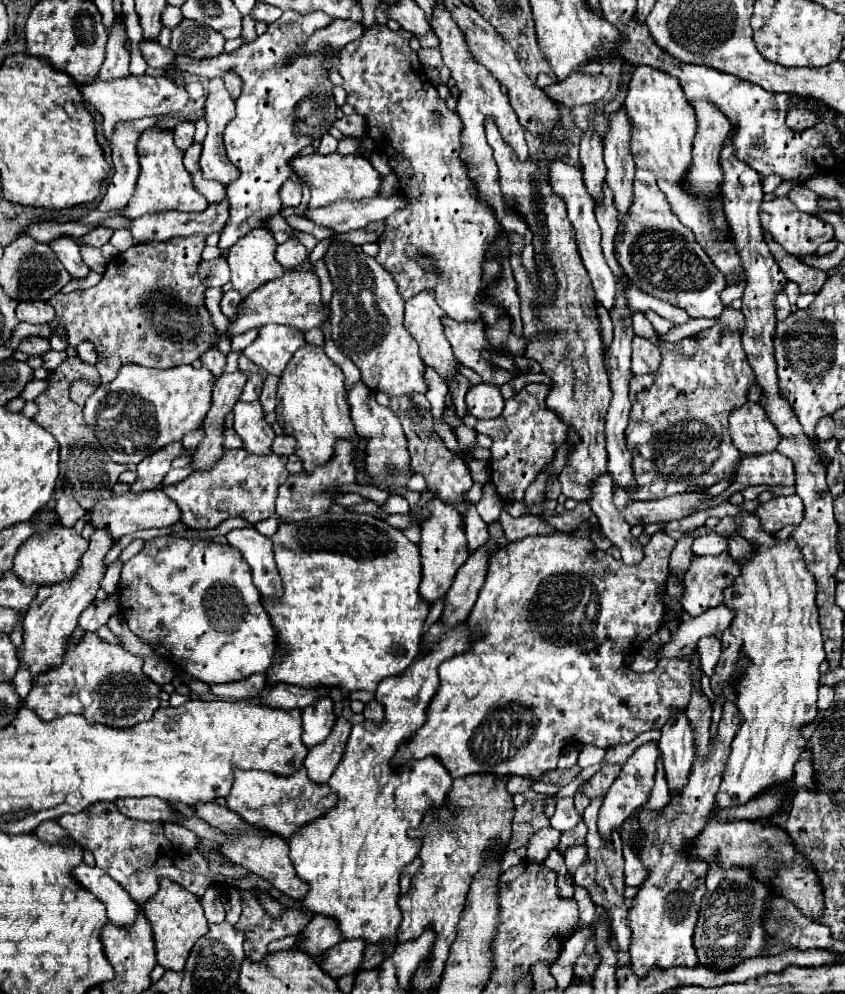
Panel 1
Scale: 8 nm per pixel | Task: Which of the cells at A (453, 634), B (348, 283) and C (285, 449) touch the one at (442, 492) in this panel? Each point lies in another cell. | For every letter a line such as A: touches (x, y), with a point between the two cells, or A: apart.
A: apart
B: touches (401, 394)
C: apart

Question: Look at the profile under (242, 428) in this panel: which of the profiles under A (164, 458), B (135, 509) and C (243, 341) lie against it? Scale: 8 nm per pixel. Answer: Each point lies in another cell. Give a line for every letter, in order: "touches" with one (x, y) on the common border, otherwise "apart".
A: apart
B: apart
C: apart

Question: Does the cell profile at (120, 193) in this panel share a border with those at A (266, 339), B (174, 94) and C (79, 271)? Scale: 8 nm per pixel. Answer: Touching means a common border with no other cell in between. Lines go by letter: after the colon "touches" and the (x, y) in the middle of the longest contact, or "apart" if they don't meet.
A: apart
B: touches (121, 122)
C: apart

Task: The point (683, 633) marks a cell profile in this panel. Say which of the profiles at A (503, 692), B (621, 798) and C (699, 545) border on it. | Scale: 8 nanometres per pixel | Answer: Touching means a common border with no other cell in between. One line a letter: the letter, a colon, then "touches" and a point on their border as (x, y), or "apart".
A: touches (673, 658)
B: apart
C: apart

